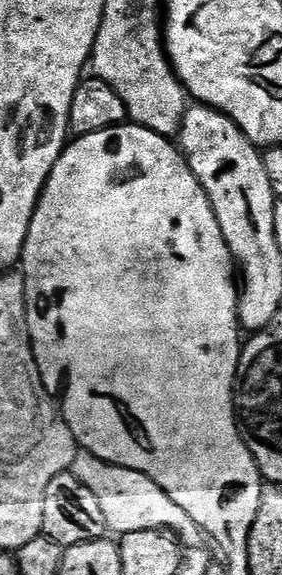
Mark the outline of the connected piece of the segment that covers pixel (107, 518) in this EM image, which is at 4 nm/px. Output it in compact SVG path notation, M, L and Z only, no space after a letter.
M77 450L70 468L70 474L94 495L102 511L104 526L113 536L126 533L138 533L138 529L154 529L155 531L171 531L181 544L189 545L202 535L202 528L180 508L146 473L138 473L134 469L119 467L113 463L94 457L89 451Z

